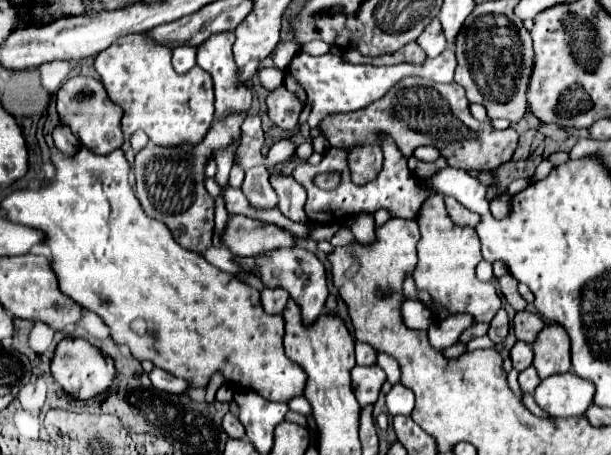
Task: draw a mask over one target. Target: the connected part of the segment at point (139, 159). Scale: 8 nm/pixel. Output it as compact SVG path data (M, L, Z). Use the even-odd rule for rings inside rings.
M245 114L227 118L223 122L215 122L209 128L203 142L199 142L197 146L161 148L161 146L149 144L135 156L137 198L141 202L141 208L145 210L147 216L163 222L171 230L175 242L179 242L183 248L189 248L193 252L203 252L211 246L213 198L209 196L209 192L205 192L203 168L215 148L229 146L235 138L241 136L243 120L245 120Z

